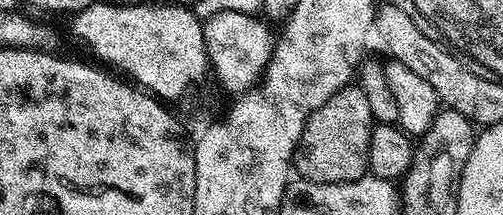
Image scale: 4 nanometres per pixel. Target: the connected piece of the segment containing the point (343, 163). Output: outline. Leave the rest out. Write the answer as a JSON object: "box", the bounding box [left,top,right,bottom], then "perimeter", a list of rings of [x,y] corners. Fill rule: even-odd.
{"box":[293,84,373,184],"perimeter":[[[356,84],[338,90],[321,108],[307,117],[299,142],[295,145],[293,170],[305,181],[337,184],[355,181],[368,173],[367,152],[373,119],[370,104]]]}

